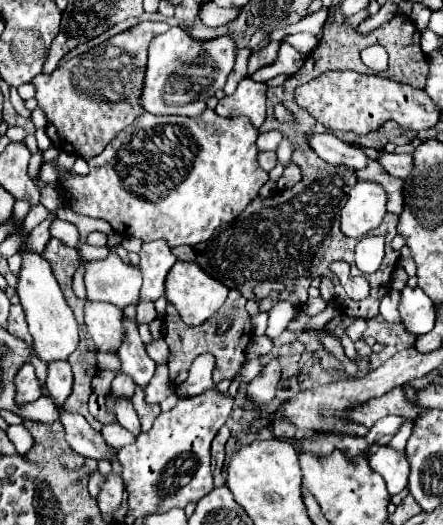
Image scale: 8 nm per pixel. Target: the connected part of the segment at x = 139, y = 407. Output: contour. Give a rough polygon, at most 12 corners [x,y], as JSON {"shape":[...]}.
{"shape":[[135,385],[131,401],[141,429],[149,431],[159,411],[157,405],[141,401],[143,389]]}

